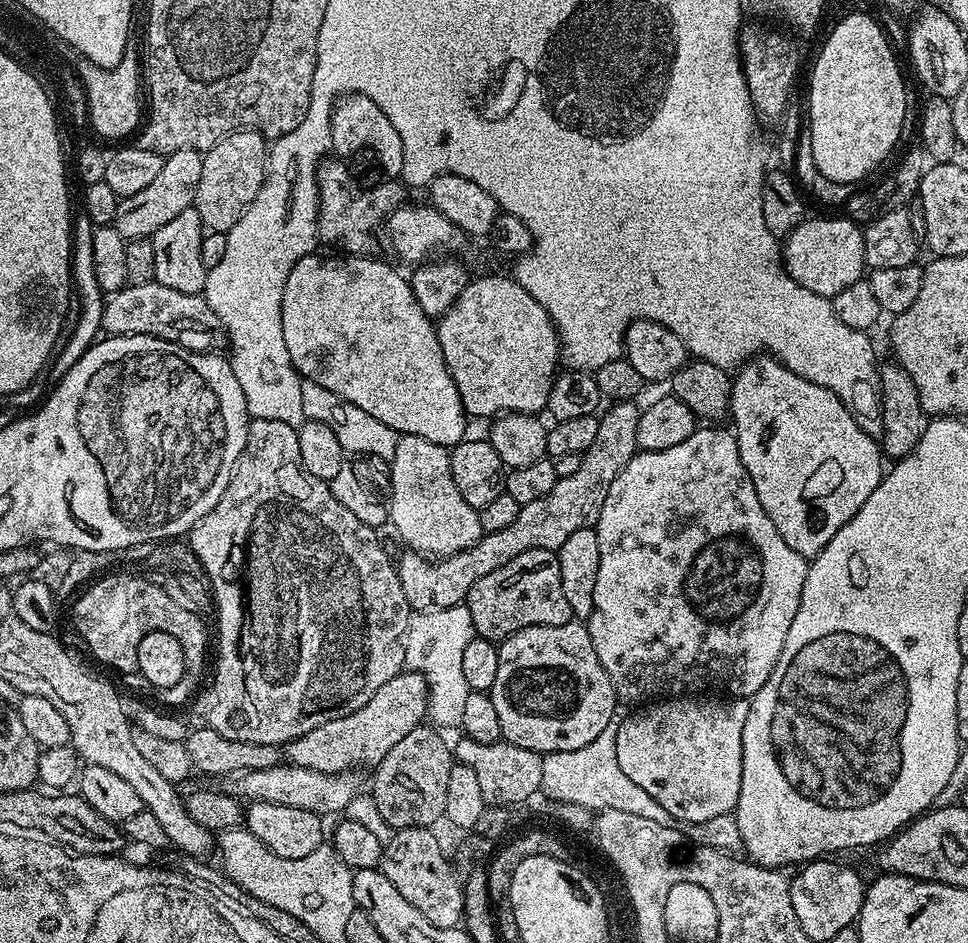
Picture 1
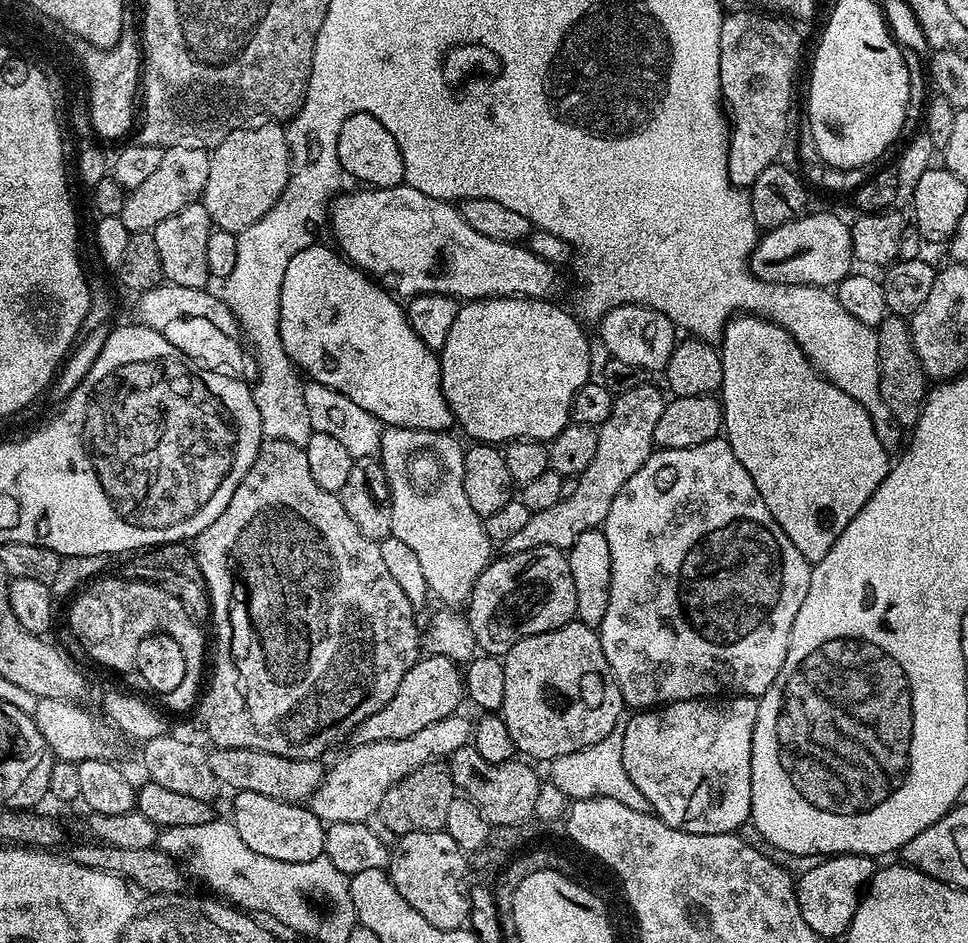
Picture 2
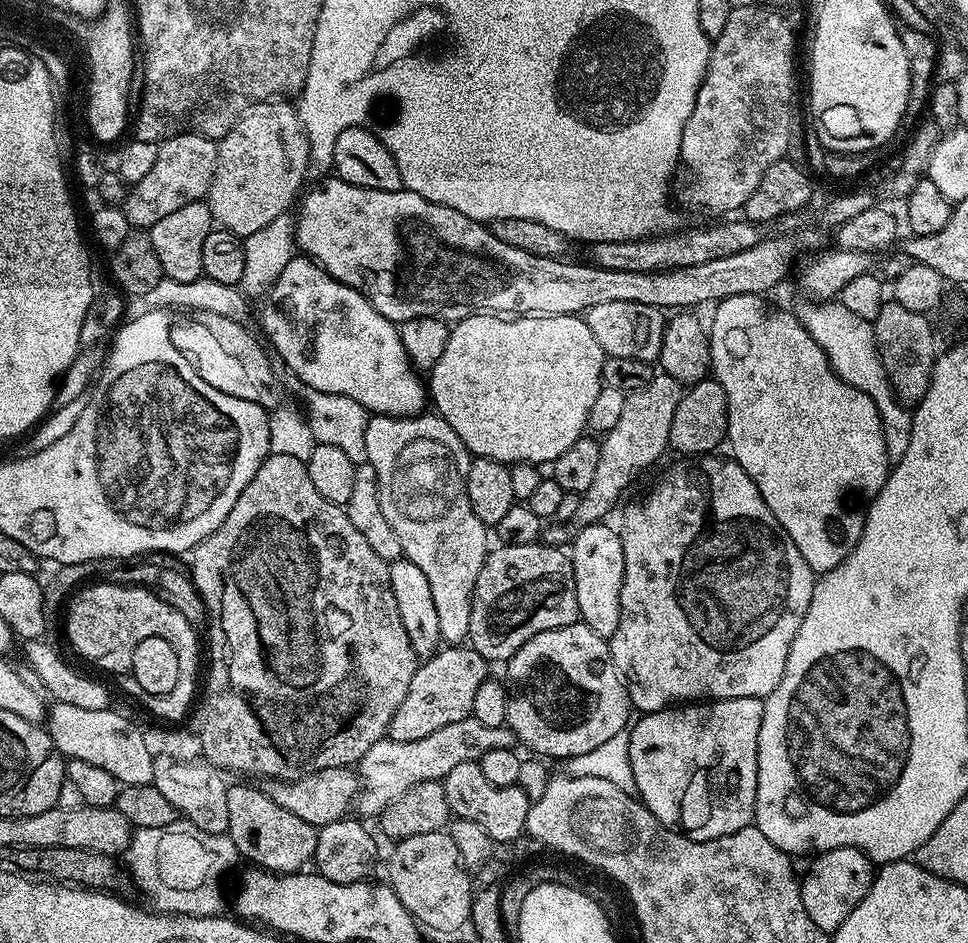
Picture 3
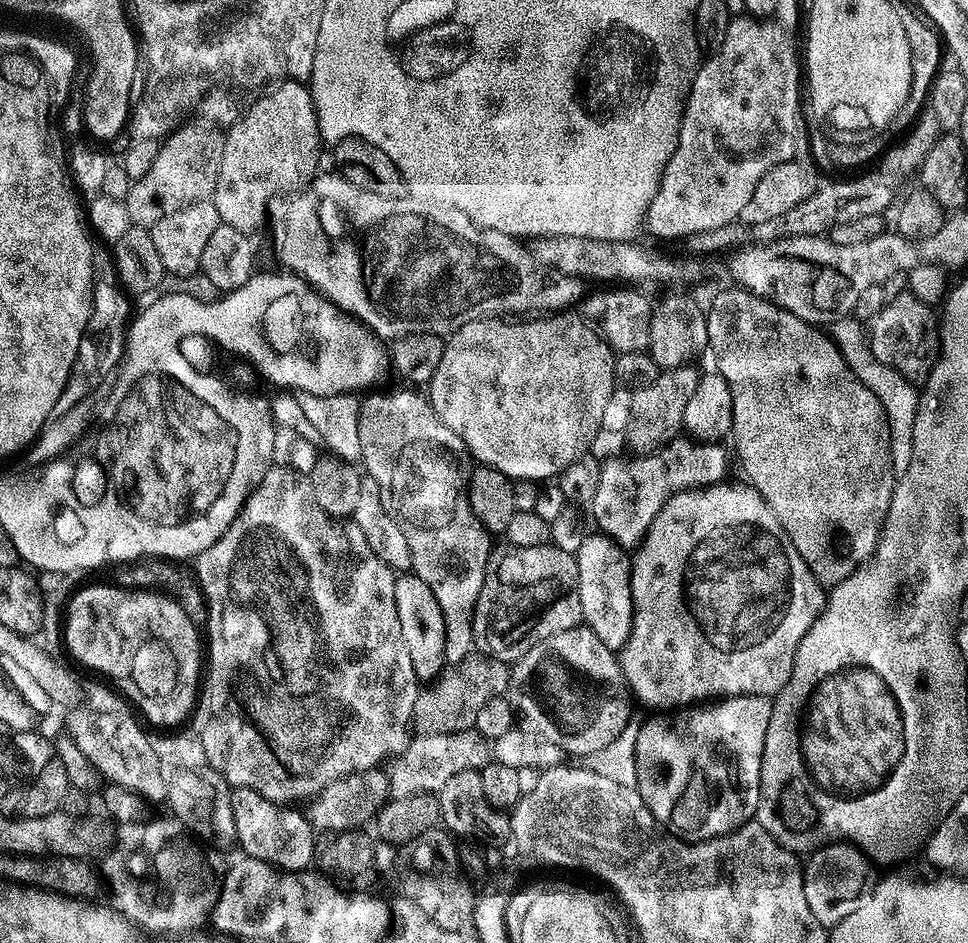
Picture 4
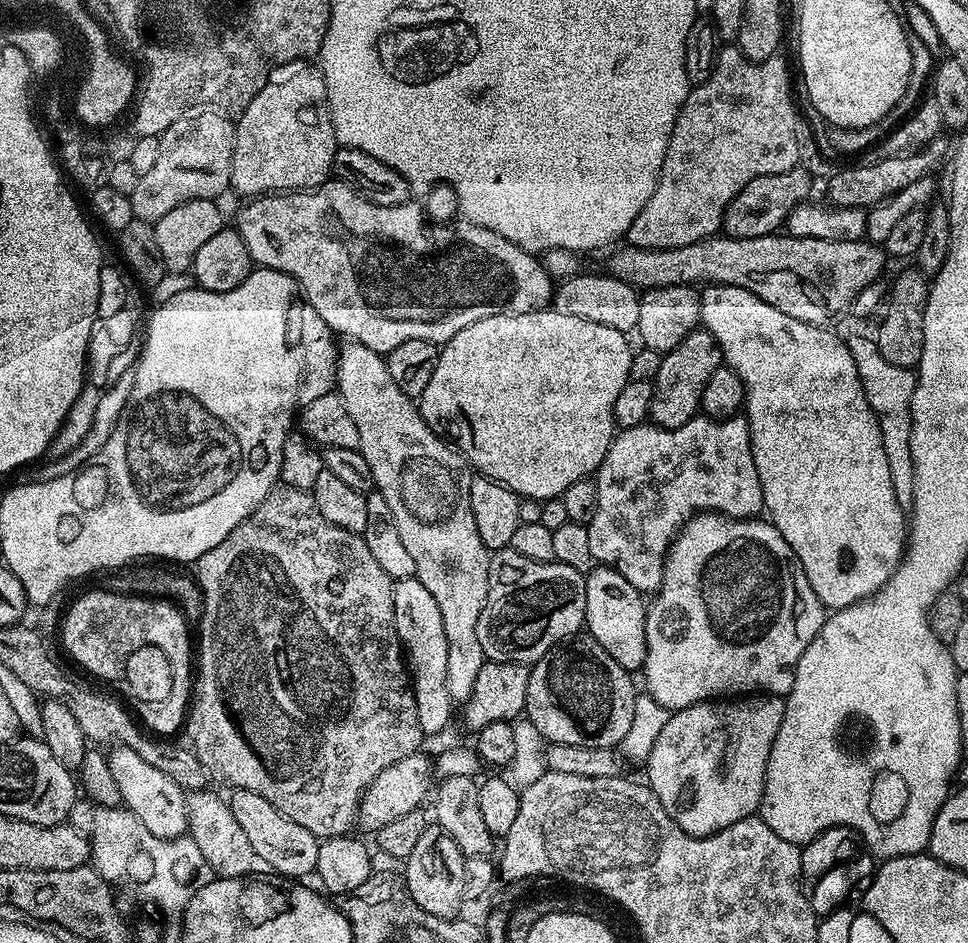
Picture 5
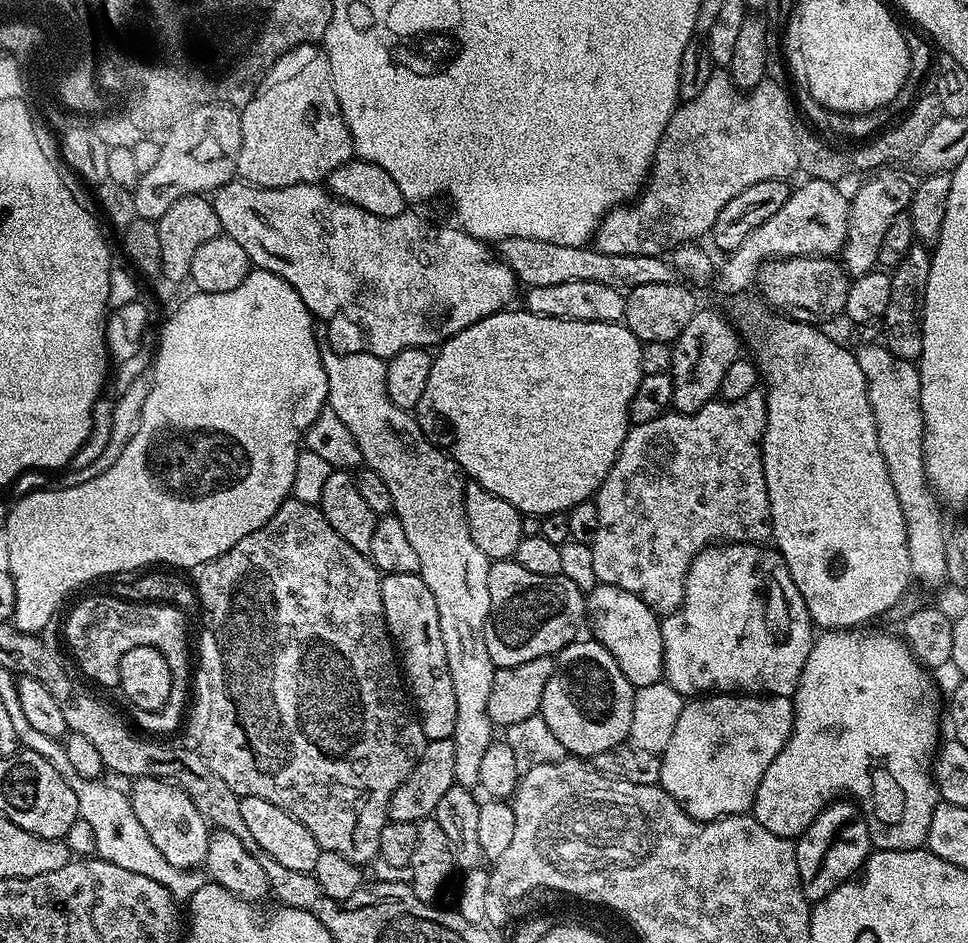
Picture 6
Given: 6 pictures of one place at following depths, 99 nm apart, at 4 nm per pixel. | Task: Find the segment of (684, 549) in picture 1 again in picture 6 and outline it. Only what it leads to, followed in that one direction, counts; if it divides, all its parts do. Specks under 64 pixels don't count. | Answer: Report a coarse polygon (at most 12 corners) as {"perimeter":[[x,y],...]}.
{"perimeter":[[718,544],[660,620],[681,696],[795,697],[814,625],[779,552]]}

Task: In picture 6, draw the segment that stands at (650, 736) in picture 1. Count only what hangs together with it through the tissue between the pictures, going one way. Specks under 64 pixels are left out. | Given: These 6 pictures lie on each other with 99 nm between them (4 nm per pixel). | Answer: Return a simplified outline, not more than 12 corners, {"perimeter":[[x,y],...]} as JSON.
{"perimeter":[[787,696],[685,703],[660,787],[696,820],[751,809]]}

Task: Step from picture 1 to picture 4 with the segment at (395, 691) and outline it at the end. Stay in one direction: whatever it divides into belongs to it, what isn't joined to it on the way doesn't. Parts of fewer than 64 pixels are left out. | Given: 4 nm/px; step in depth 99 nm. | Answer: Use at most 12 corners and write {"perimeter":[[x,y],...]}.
{"perimeter":[[473,654],[416,697],[420,734],[475,729],[510,668]]}

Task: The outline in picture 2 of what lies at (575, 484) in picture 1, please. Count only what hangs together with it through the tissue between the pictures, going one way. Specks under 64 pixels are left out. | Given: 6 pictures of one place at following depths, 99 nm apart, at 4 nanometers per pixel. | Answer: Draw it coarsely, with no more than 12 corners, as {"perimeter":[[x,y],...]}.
{"perimeter":[[649,382],[613,399],[574,494],[533,512],[505,553],[567,550],[600,528],[654,451],[666,403]]}

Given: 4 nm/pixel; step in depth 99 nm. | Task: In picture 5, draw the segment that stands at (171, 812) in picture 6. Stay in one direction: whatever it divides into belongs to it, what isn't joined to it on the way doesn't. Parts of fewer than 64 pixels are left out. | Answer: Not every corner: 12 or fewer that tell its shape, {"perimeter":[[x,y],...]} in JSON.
{"perimeter":[[107,753],[123,807],[159,840],[188,831],[188,797],[142,754]]}

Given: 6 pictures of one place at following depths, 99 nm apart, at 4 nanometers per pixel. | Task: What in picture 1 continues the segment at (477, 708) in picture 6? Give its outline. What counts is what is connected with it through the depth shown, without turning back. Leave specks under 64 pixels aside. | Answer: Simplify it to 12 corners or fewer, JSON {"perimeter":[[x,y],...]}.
{"perimeter":[[396,442],[390,524],[411,551],[447,558],[481,538],[449,449]]}

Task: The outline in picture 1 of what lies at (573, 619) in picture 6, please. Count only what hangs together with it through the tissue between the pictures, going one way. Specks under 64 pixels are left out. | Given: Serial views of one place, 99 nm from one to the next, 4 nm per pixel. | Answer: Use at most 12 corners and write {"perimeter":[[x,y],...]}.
{"perimeter":[[526,550],[478,578],[476,636],[573,619],[560,557]]}

